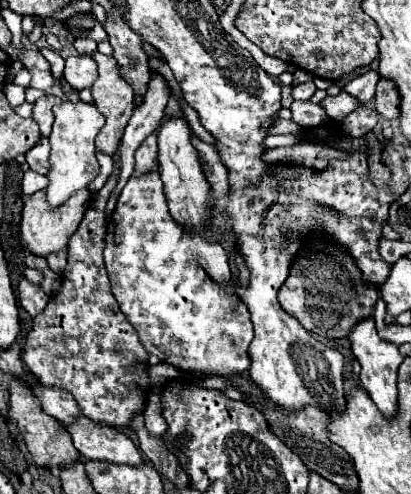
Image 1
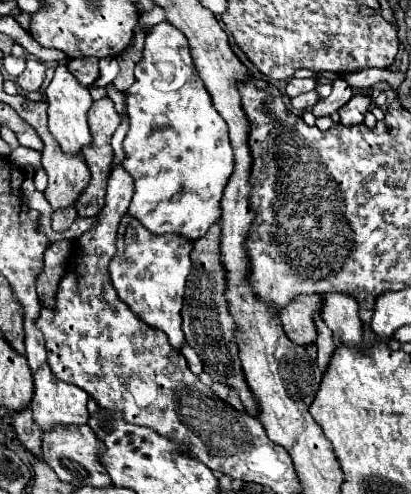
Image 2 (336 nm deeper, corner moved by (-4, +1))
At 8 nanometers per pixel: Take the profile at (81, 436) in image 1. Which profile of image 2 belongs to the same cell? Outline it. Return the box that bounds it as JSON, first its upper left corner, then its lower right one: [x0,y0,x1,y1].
[31,365,89,431]

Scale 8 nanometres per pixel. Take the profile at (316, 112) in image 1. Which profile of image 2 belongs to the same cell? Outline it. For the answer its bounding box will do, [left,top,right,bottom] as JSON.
[311,77,353,117]

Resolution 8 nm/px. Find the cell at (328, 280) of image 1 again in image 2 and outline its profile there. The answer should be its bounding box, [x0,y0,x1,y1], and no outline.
[279,295,323,345]

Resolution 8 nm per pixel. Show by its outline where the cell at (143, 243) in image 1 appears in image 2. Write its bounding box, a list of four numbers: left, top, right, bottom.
[109,215,193,351]

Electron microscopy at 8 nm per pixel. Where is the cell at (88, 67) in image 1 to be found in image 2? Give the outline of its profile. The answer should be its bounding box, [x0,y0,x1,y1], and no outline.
[67,57,99,87]

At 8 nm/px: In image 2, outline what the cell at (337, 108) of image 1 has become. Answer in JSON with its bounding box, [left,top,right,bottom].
[291,89,321,111]

